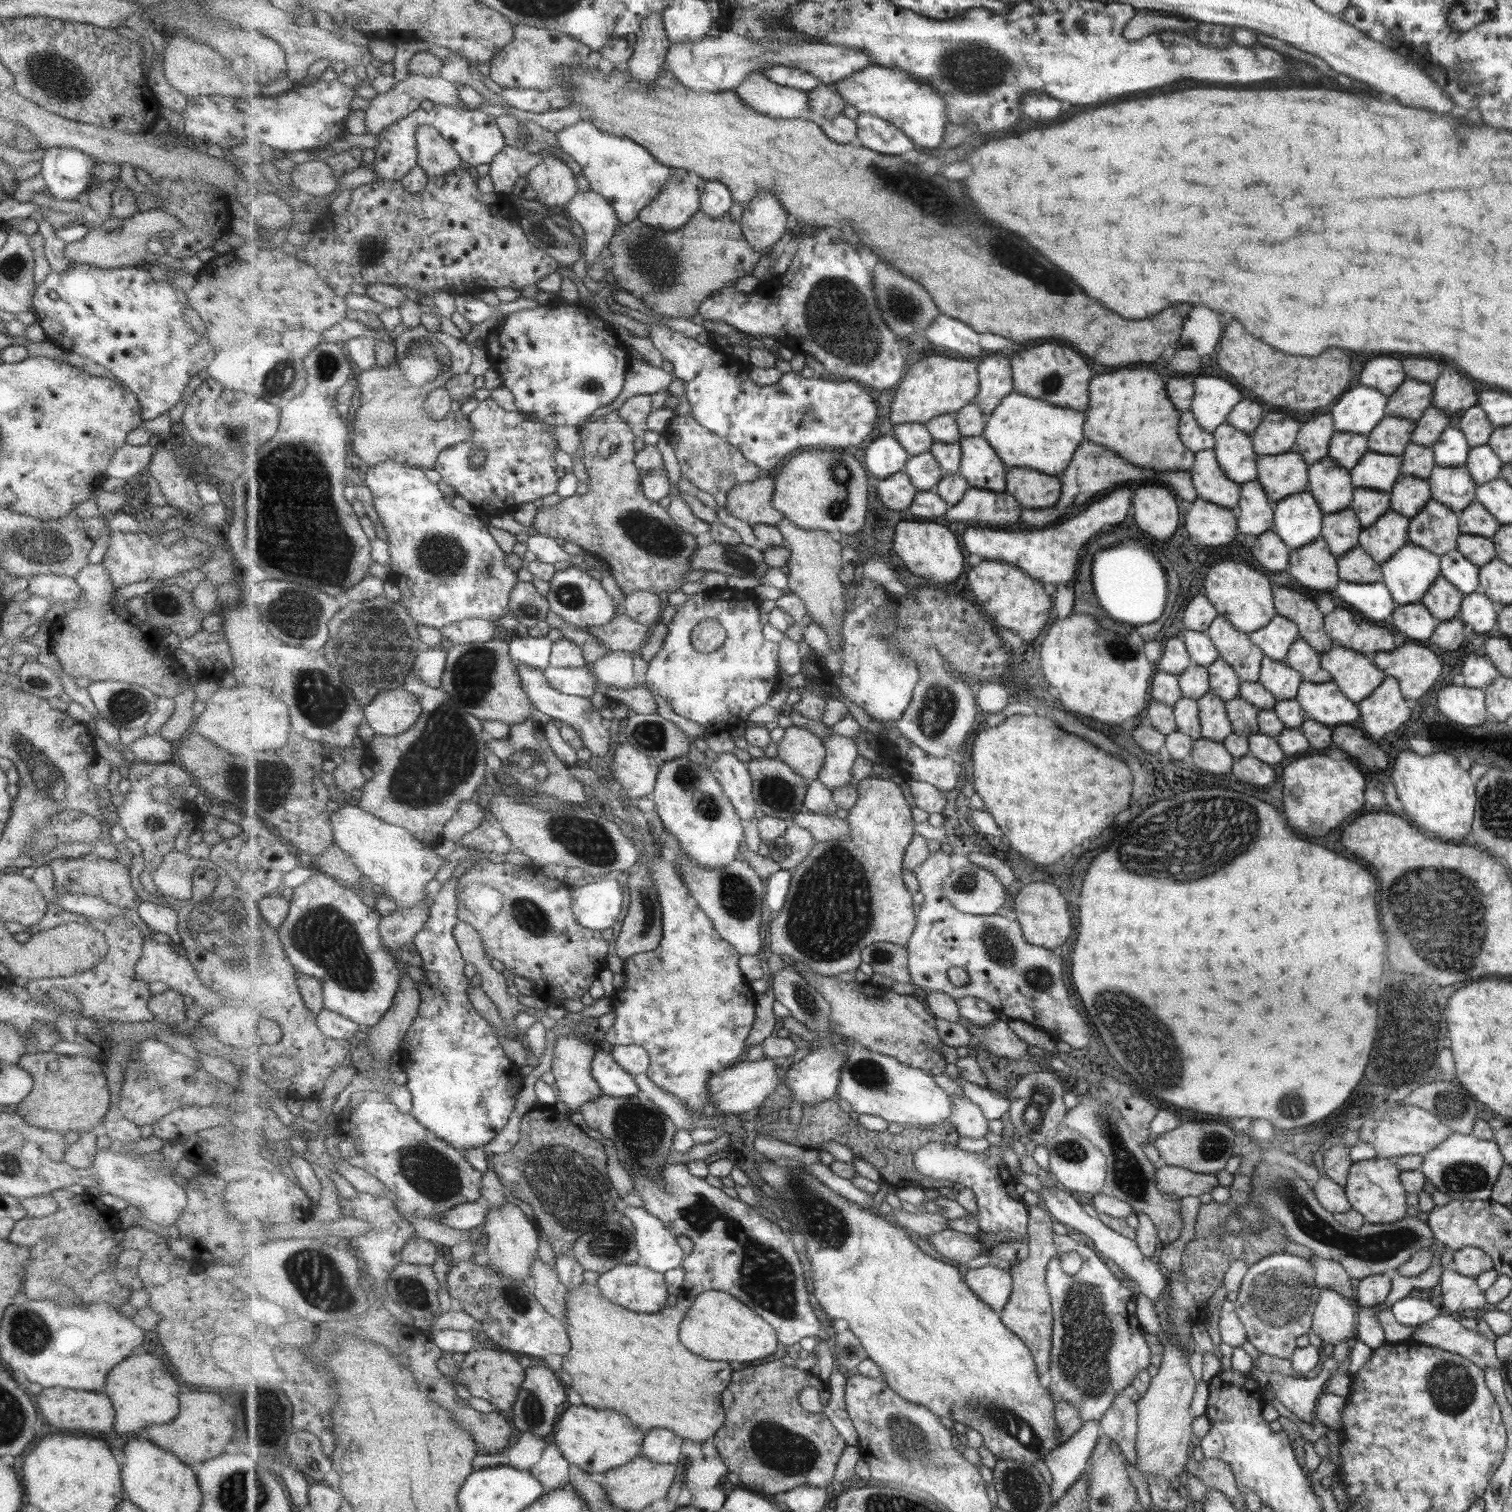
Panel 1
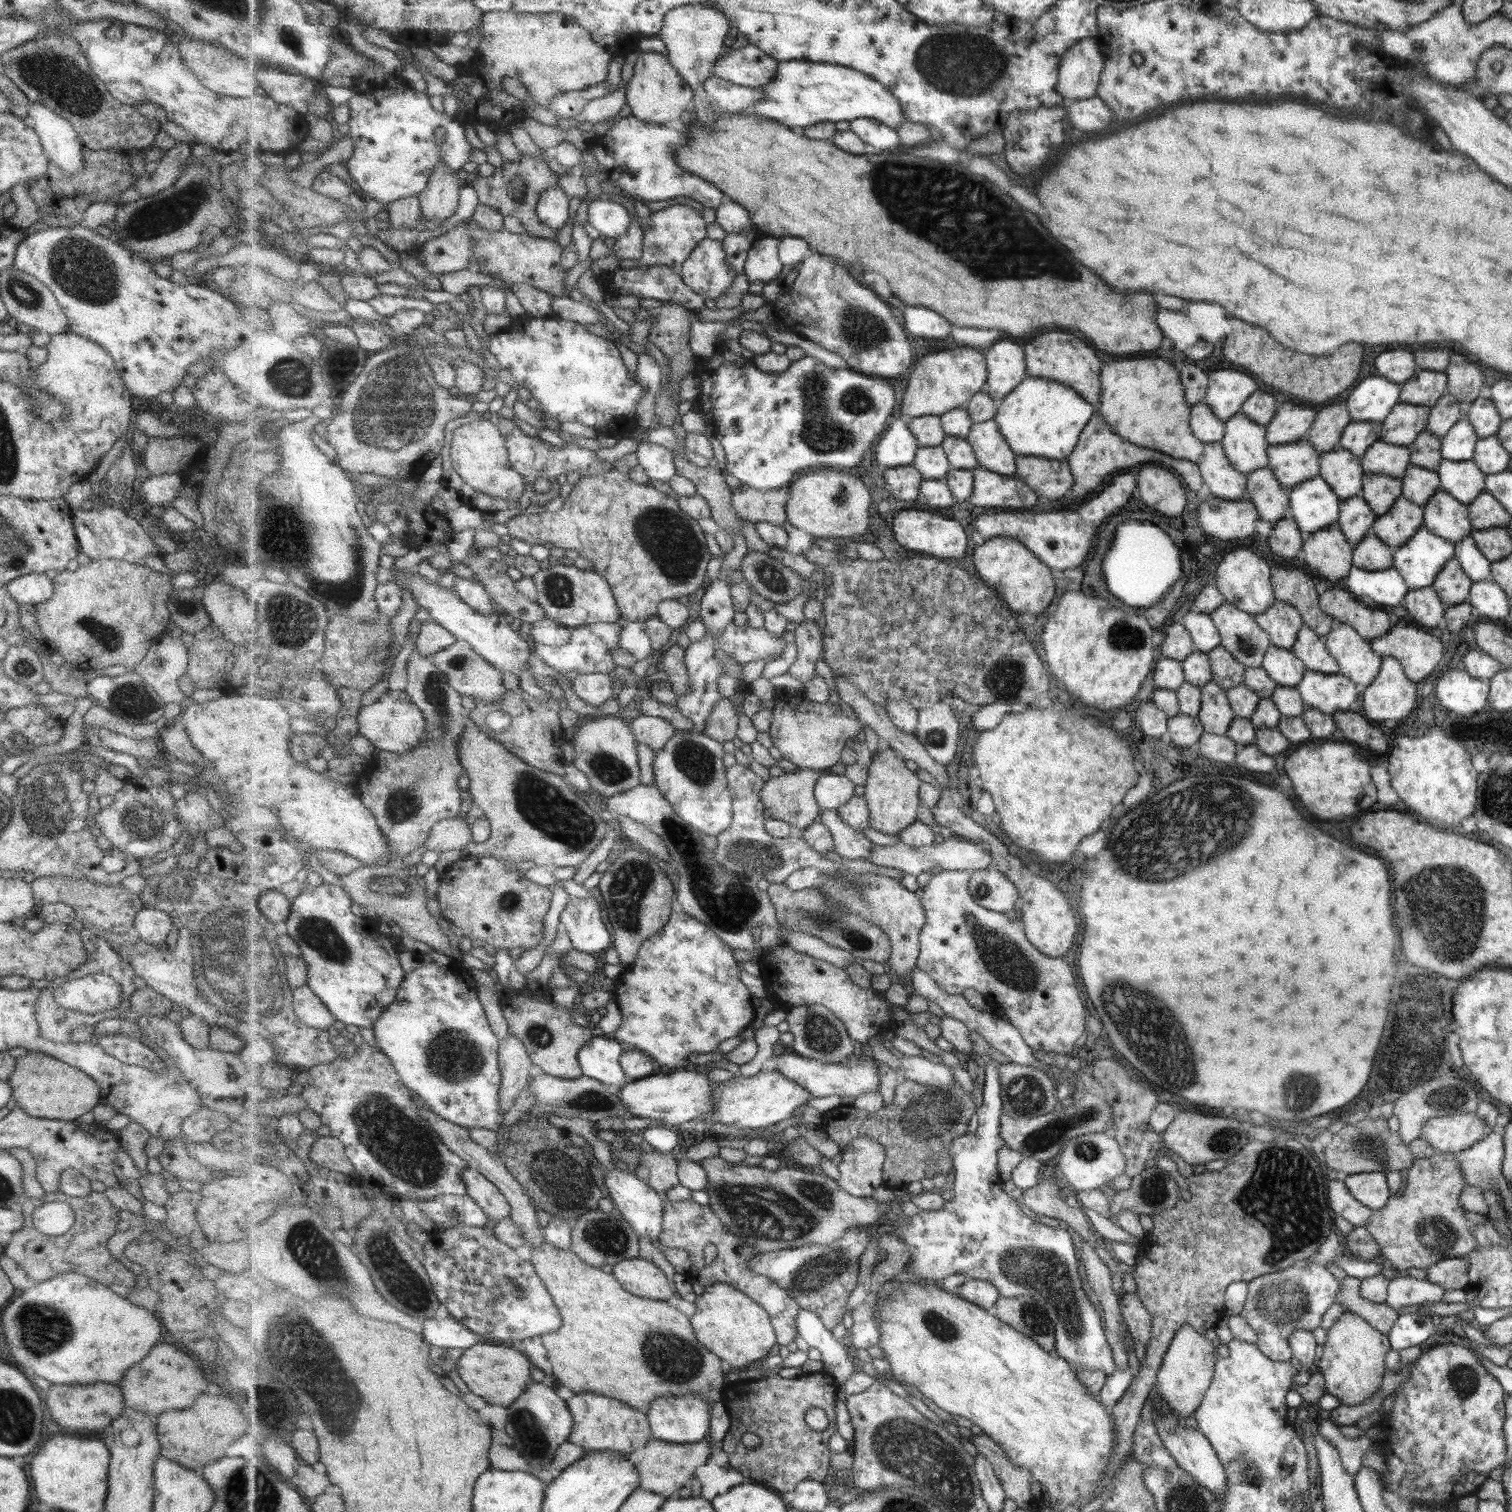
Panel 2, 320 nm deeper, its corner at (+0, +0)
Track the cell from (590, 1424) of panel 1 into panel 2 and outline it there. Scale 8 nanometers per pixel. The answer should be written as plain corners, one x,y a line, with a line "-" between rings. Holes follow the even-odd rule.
591,1391
568,1398
567,1402
574,1414
574,1429
570,1440
573,1444
582,1446
586,1452
615,1451
625,1458
635,1450
647,1446
654,1438
647,1413
633,1408
628,1402
607,1395
598,1395

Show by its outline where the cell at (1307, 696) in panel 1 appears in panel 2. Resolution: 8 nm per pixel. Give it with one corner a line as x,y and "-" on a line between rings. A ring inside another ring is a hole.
1306,670
1296,686
1305,707
1315,708
1321,714
1345,712
1355,702
1357,692
1351,679
1339,674
1323,674

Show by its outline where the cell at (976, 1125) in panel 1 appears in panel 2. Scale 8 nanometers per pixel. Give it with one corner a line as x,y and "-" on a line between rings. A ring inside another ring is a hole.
899,1055
900,1069
913,1082
936,1086
945,1090
950,1089
957,1082
953,1079
953,1072
943,1063
932,1062
921,1055

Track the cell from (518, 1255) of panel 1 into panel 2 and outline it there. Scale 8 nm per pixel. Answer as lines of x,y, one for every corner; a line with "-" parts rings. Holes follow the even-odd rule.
467,1167
462,1172
463,1180
467,1184
468,1196
471,1196
493,1221
501,1222
511,1218
511,1204
507,1203
505,1195
494,1182
473,1167

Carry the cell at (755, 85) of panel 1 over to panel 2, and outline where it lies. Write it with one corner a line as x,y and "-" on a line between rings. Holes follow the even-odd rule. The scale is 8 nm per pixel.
715,74
704,85
712,102
729,113
750,112
754,104
764,97
763,87
747,88

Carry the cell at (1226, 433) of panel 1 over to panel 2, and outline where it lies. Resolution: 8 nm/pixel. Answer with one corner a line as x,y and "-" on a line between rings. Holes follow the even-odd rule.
1237,412
1224,422
1224,435
1220,442
1231,466
1248,474
1268,466
1265,439
1263,425

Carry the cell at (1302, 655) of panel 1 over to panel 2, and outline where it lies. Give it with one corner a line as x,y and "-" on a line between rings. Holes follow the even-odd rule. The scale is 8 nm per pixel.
1307,625
1299,630
1297,640
1290,650
1302,659
1306,670
1335,674
1340,669
1338,662
1327,652
1324,638

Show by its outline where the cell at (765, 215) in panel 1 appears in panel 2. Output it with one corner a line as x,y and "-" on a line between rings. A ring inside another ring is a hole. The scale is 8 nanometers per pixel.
762,236
757,239
749,252
746,263
746,275
749,282
762,282
764,285
773,281
779,281
786,272
779,257
781,239

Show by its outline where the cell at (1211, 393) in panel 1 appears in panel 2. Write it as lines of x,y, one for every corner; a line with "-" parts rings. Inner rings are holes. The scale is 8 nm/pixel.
1215,370
1209,374
1208,387
1205,396
1200,400
1205,403
1215,416
1225,422
1228,418
1240,412
1243,402
1255,390
1255,382
1231,370

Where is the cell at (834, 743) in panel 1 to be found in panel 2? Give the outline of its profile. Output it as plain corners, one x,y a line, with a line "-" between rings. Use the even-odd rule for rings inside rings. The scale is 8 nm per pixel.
827,774
819,779
815,790
822,810
838,810
855,796
855,783
846,775

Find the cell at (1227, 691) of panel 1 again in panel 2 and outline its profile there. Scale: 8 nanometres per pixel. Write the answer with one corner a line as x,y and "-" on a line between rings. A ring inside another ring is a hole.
1221,644
1210,650
1207,655
1211,681
1218,683
1225,690
1242,684
1245,667
1237,662

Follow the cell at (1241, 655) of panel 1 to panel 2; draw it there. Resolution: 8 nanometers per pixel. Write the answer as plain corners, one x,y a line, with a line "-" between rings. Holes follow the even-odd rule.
1224,602
1210,617
1221,635
1222,647
1245,668
1262,665
1266,650
1270,648
1270,637
1258,625
1253,615

